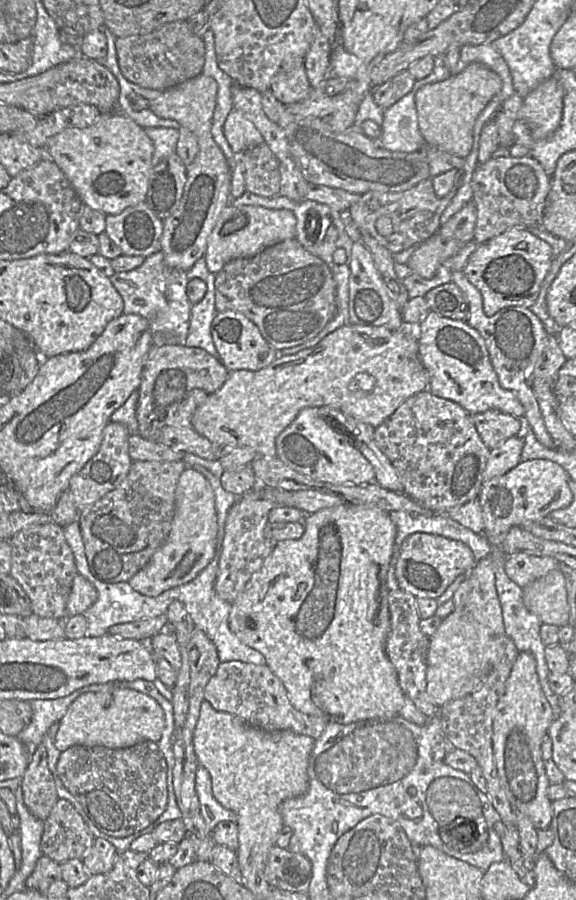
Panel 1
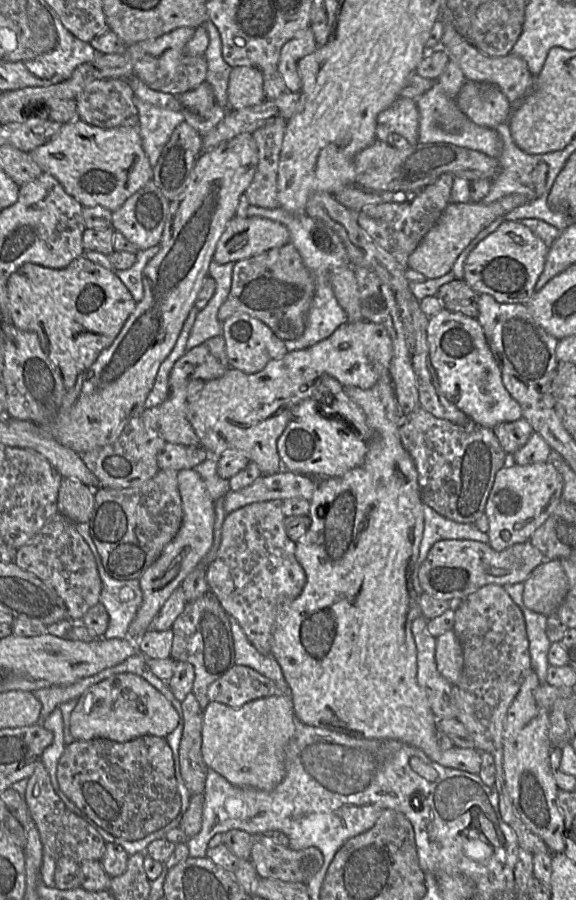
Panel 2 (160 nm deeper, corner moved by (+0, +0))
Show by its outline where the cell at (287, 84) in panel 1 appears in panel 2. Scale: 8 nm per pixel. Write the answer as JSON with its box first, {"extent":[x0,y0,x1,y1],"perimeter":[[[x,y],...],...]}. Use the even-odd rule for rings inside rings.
{"extent":[277,27,317,91],"perimeter":[[[311,27],[297,32],[292,39],[283,45],[277,70],[284,80],[287,91],[300,91],[302,80],[299,74],[299,62],[313,53],[317,47]]]}

